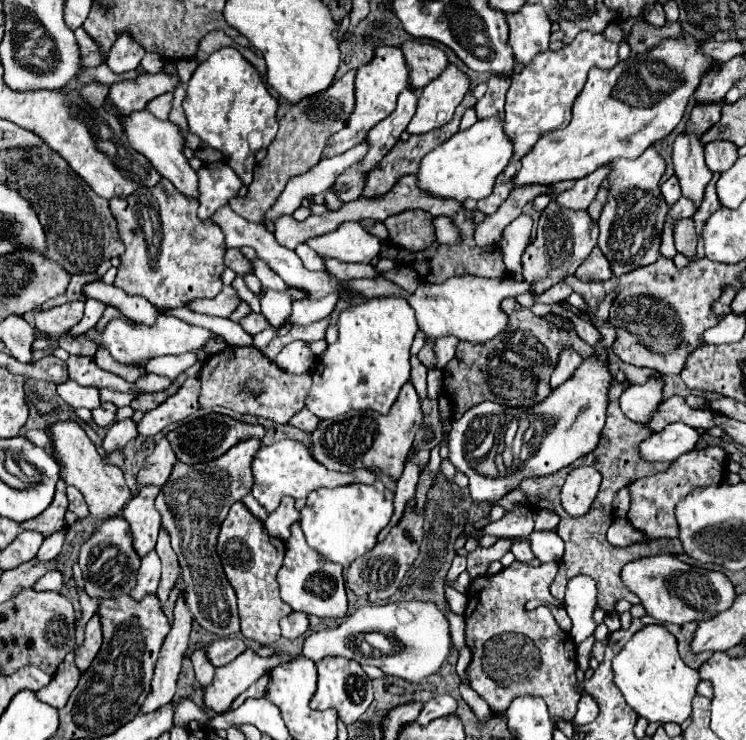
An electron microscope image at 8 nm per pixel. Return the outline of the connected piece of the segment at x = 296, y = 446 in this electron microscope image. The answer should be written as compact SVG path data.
M277 441L269 447L261 447L255 453L255 459L251 463L253 467L253 487L251 493L253 497L265 507L267 513L273 513L279 507L279 499L283 495L289 495L293 499L305 499L311 491L319 487L339 487L339 485L351 485L351 483L373 483L375 475L369 469L357 469L353 473L337 473L325 469L321 463L315 463L311 457L307 445L299 441Z

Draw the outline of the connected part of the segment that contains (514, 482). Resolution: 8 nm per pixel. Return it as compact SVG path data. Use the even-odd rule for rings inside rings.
M573 293L567 299L577 311L589 317L601 339L593 347L595 355L589 355L575 369L575 375L571 379L567 379L559 387L553 387L551 395L543 399L543 403L537 403L535 407L503 409L503 405L499 403L483 401L471 407L459 421L453 421L453 429L449 435L449 461L457 471L469 477L471 497L477 503L497 501L505 493L517 489L523 479L547 477L551 473L557 473L559 469L569 467L571 463L575 463L597 447L609 403L607 391L613 381L607 355L607 351L617 339L615 327L609 321L609 307L613 303L613 297L615 293L605 295L605 299L595 307L595 311L587 307L585 299L579 293Z

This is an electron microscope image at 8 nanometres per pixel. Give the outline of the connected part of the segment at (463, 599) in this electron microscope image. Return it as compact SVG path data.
M449 587L445 588L445 596L451 610L459 615L463 615L467 607L467 595L457 590L449 590Z

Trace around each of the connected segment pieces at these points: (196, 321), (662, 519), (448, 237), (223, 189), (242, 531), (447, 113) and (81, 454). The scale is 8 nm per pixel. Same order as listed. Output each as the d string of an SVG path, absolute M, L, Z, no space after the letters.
M179 309L171 311L171 315L187 321L187 323L193 323L193 325L201 325L209 331L215 331L215 335L223 337L229 345L253 345L253 337L249 333L245 333L237 323L233 323L231 319L223 319L223 317L207 317L203 313L193 313L193 311L187 311L187 309Z
M707 447L701 451L689 451L681 455L667 471L655 473L651 477L637 479L629 485L631 493L631 509L629 509L629 523L633 529L641 531L647 539L661 539L661 537L675 537L679 527L675 523L675 505L693 489L705 485L717 485L723 481L725 471L725 451L719 447Z
M435 217L433 225L435 225L435 239L439 243L453 243L453 241L457 241L459 233L451 227L449 217Z
M225 161L203 163L197 175L199 175L199 193L201 193L201 205L197 215L199 219L205 221L215 213L215 209L227 205L229 199L237 197L241 181Z
M235 503L221 525L217 553L223 563L223 571L227 581L235 589L237 603L239 603L239 619L241 619L241 633L247 639L253 639L261 645L271 645L281 637L279 621L291 613L291 607L281 601L277 589L277 571L283 565L285 543L275 545L269 533L265 531L263 523L249 513L243 503Z
M449 65L443 71L443 75L439 75L427 87L423 87L417 111L405 131L409 135L419 135L443 127L447 121L451 121L455 107L463 101L465 93L469 91L469 85L469 77L455 65Z
M61 421L55 423L49 429L49 435L53 439L53 449L57 453L57 457L61 459L61 479L67 485L73 485L81 491L89 513L95 519L109 519L109 517L117 517L121 513L121 509L125 507L125 503L133 497L129 487L125 485L123 479L123 471L119 467L109 465L97 451L95 445L89 441L87 433L75 423L75 421Z

